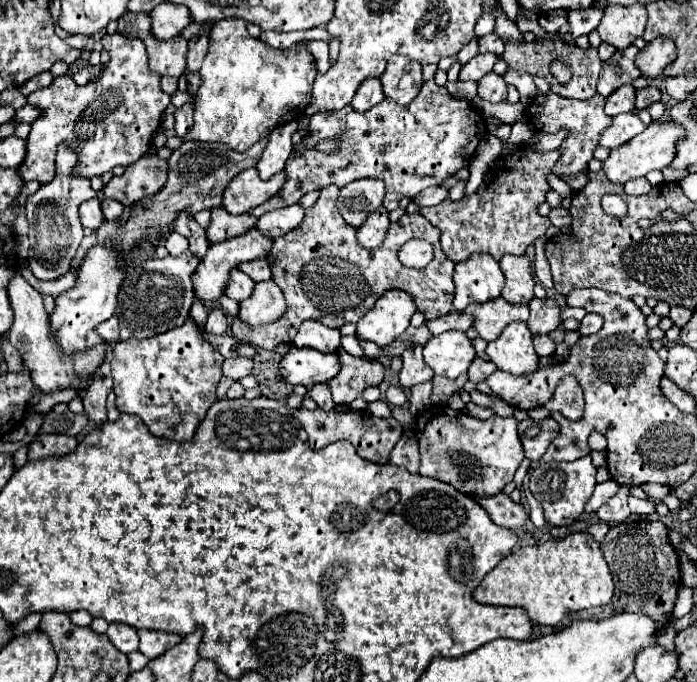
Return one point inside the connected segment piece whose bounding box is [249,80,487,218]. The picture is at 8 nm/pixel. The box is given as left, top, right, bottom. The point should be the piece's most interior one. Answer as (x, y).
(410, 148)

